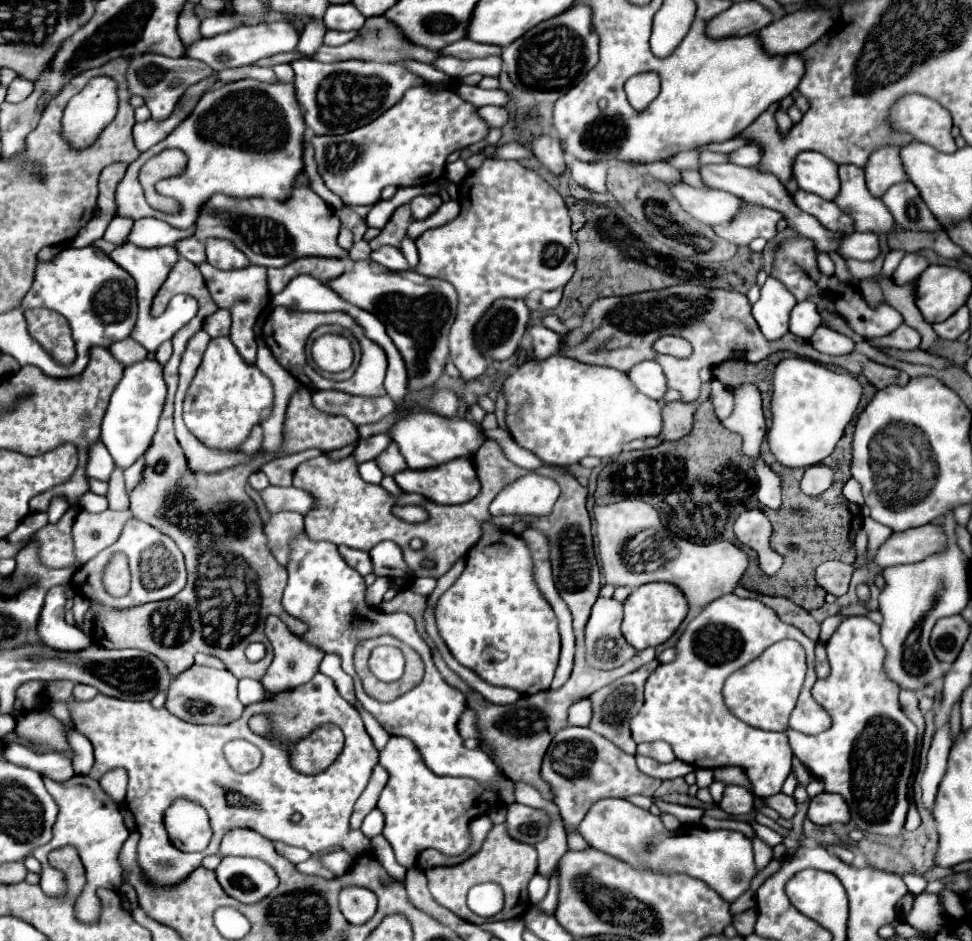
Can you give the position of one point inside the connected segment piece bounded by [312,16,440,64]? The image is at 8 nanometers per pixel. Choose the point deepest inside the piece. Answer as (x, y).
(379, 41)

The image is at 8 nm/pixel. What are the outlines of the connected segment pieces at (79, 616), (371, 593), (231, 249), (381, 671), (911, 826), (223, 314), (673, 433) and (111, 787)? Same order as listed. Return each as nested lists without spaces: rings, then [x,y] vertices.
[[[76,594],[74,600],[72,600],[72,614],[74,614],[76,625],[82,624],[86,610],[88,610],[88,600],[84,600],[84,598],[80,598],[80,596]]]
[[[376,578],[376,582],[366,590],[366,604],[376,608],[382,602],[386,590],[388,590],[388,578]]]
[[[208,238],[206,242],[206,258],[208,264],[216,266],[218,270],[236,270],[250,266],[250,260],[242,250],[238,250],[230,240],[220,238]]]
[[[388,648],[388,652],[382,652],[382,666],[378,656],[378,678],[380,680],[398,680],[404,672],[404,656],[396,648]]]
[[[912,802],[910,804],[910,810],[908,810],[908,816],[906,816],[906,830],[916,830],[920,826],[920,812],[918,812],[918,806]]]
[[[218,310],[218,312],[214,312],[214,314],[204,322],[204,330],[206,330],[212,338],[228,336],[228,334],[230,334],[230,314],[228,314],[228,310]]]
[[[682,402],[666,404],[662,410],[662,432],[658,436],[658,442],[684,438],[692,428],[692,414],[696,408],[698,404],[682,404]]]
[[[114,768],[110,772],[106,772],[102,778],[100,778],[100,786],[102,790],[116,802],[124,802],[126,798],[126,784],[128,784],[128,774],[124,768]]]

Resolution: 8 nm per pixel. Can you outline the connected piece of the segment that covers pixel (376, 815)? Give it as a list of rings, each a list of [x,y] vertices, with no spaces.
[[[374,808],[374,810],[364,818],[364,822],[362,822],[362,832],[364,832],[368,838],[372,838],[372,836],[376,836],[376,834],[382,834],[382,828],[384,828],[384,816],[380,814],[378,808]]]

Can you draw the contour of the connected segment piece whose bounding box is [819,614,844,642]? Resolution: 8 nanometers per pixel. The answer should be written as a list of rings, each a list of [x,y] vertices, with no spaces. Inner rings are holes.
[[[839,614],[826,618],[820,626],[819,640],[821,642],[827,642],[843,619],[844,617]]]

